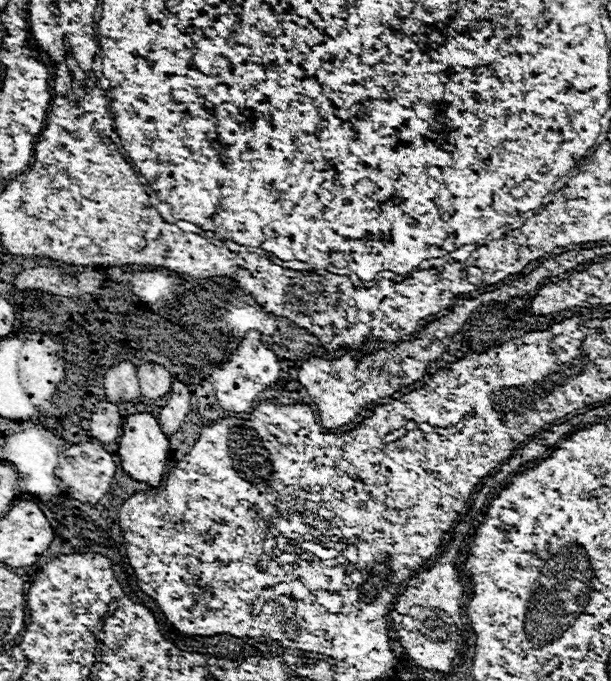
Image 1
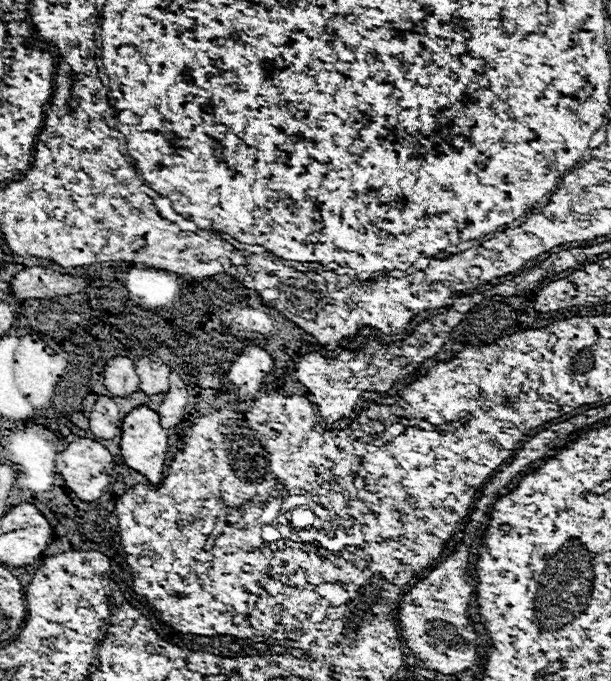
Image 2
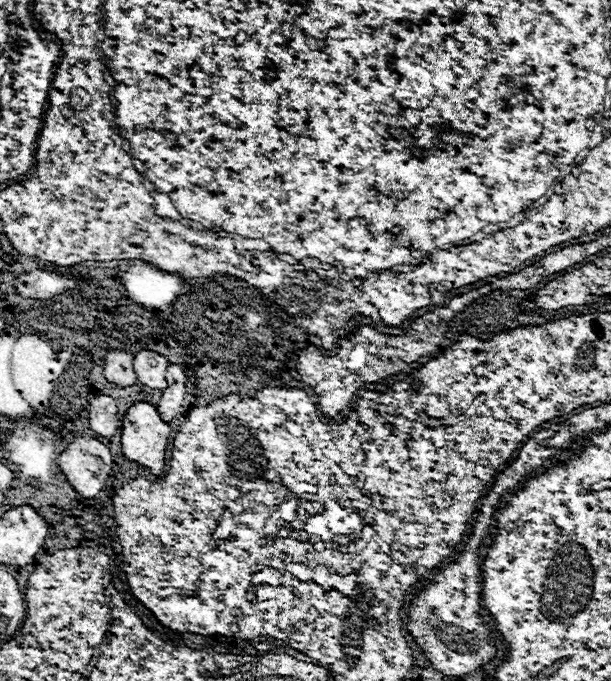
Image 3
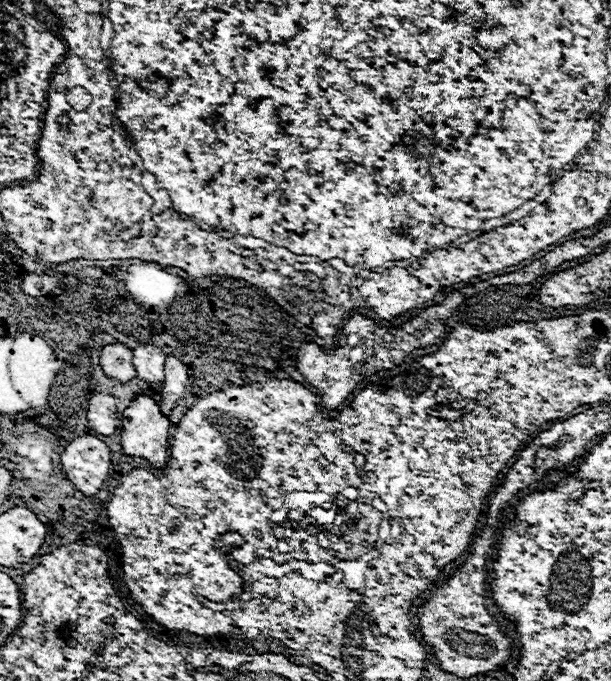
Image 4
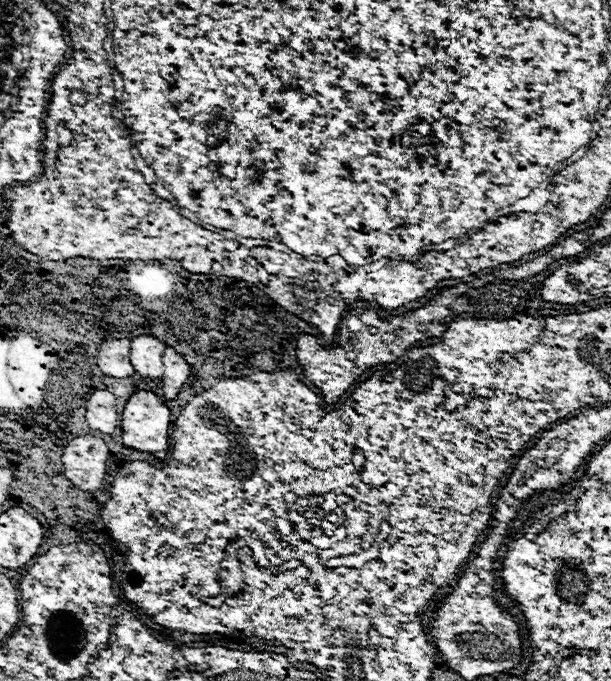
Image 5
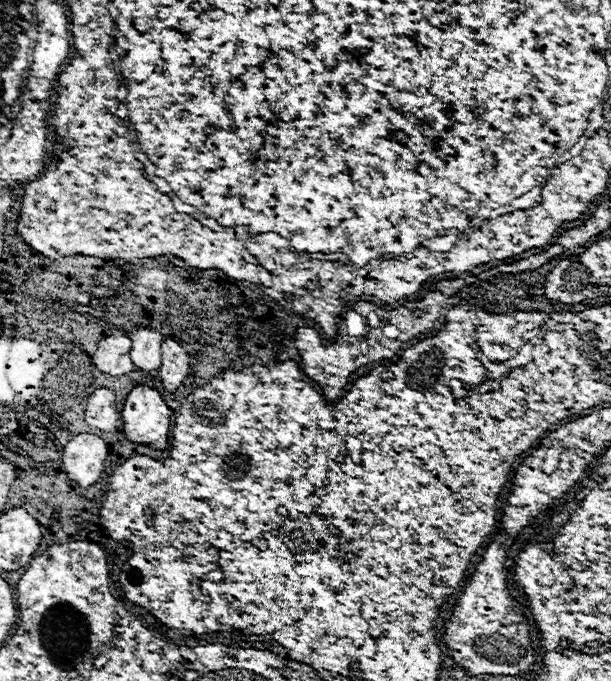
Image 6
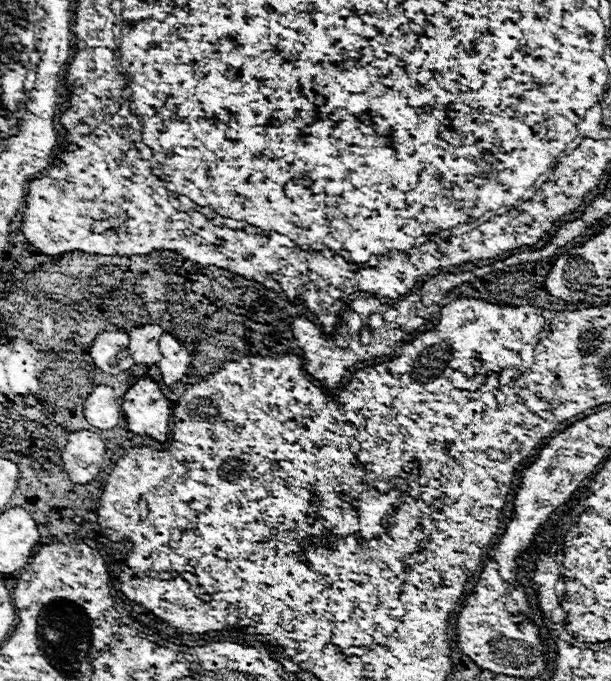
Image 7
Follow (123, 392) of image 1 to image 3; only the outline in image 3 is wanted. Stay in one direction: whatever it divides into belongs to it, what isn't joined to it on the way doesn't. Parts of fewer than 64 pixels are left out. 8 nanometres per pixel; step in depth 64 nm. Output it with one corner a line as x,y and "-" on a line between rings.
108,350
104,358
104,378
118,388
136,384
138,378
132,368
132,354
120,350

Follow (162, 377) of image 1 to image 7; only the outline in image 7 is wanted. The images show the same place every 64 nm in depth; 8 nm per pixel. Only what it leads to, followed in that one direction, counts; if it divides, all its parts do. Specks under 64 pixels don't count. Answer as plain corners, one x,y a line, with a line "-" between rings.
144,324
130,332
130,356
136,364
158,364
162,354
158,348
158,338
162,336
162,328
156,324

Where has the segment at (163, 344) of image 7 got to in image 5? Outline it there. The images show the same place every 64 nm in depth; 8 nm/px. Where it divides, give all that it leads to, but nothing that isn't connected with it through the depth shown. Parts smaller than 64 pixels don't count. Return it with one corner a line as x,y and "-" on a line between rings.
168,346
164,350
164,376
162,376
164,402
174,400
188,378
190,378
190,366
174,348

